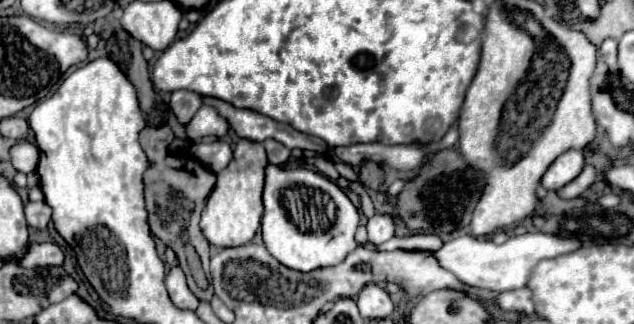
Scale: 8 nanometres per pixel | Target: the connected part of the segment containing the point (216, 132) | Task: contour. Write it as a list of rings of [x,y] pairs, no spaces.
[[[202,105],[200,111],[194,115],[194,119],[186,127],[186,133],[192,141],[198,141],[200,137],[206,137],[206,135],[224,139],[228,131],[230,131],[230,125],[226,123],[226,119],[210,105]]]

